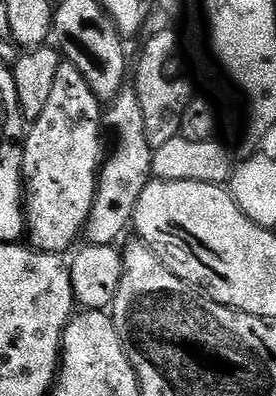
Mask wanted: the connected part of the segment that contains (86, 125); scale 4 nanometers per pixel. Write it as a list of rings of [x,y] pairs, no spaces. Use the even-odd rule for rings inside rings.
[[[61,63],[52,91],[45,96],[37,116],[32,125],[30,122],[23,142],[25,225],[34,248],[63,255],[87,228],[95,182],[99,180],[99,170],[105,160],[103,137],[99,134],[101,102],[75,65]]]

